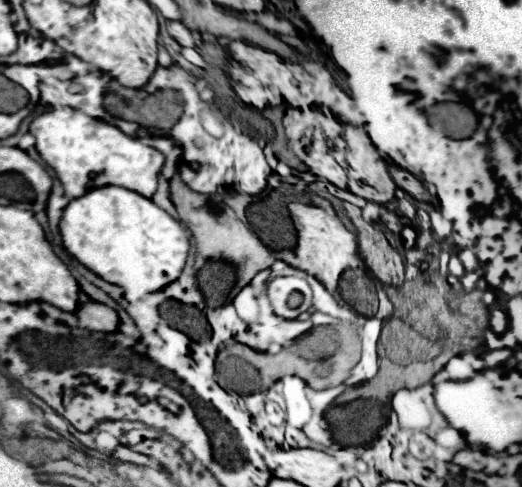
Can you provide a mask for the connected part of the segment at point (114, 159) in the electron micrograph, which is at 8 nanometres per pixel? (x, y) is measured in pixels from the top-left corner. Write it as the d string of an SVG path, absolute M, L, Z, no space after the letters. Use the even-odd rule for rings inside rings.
M52 107L50 112L32 120L30 132L36 138L38 154L50 168L54 168L68 198L78 198L92 188L108 184L134 190L146 198L152 198L156 192L164 154L126 136L120 128L104 120L90 118L78 110Z

